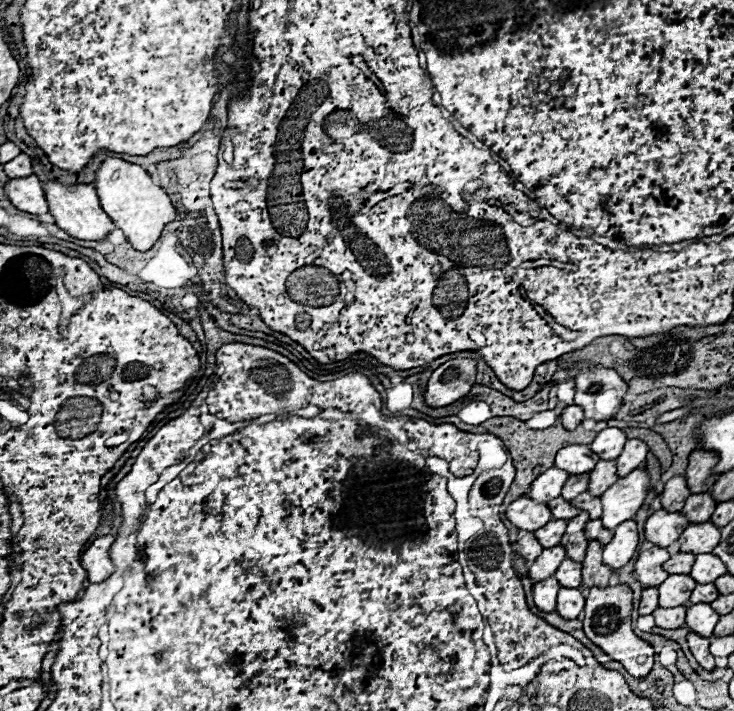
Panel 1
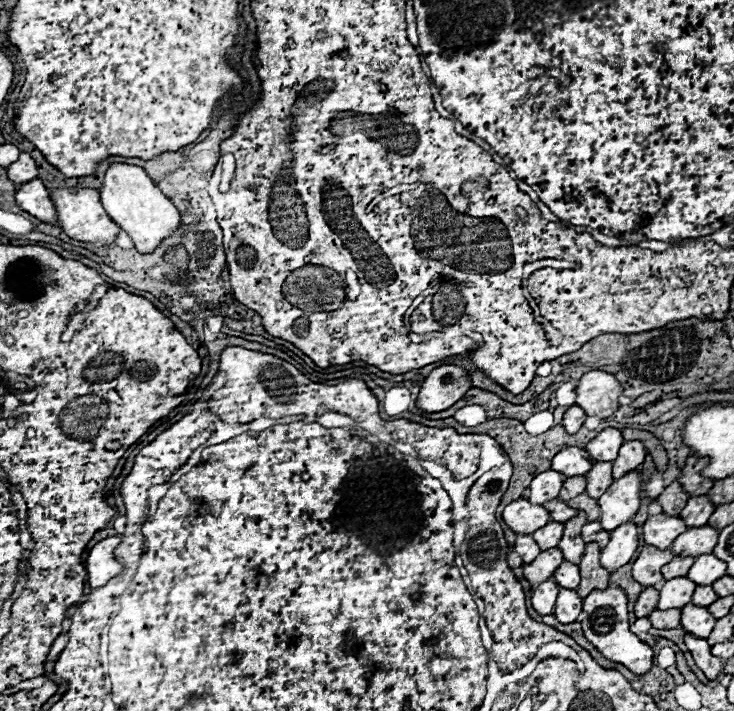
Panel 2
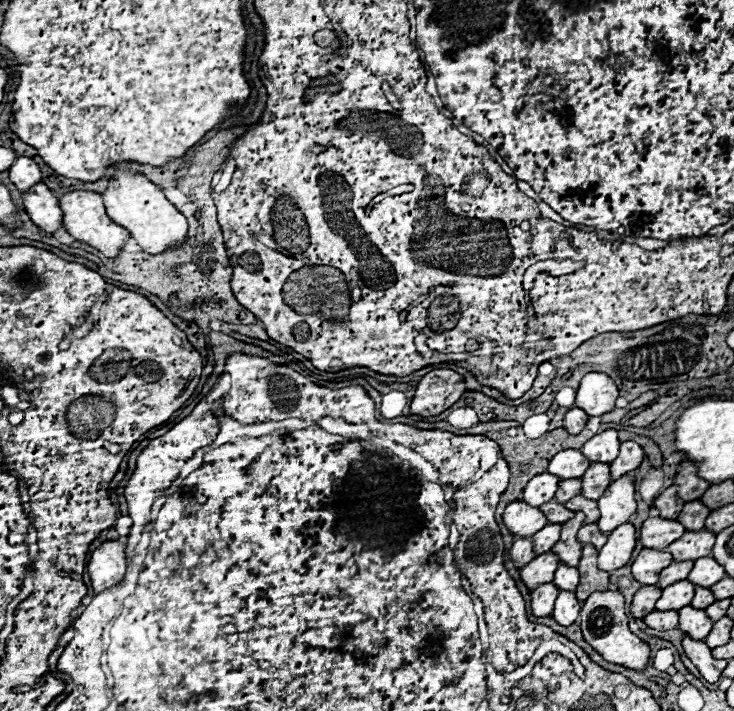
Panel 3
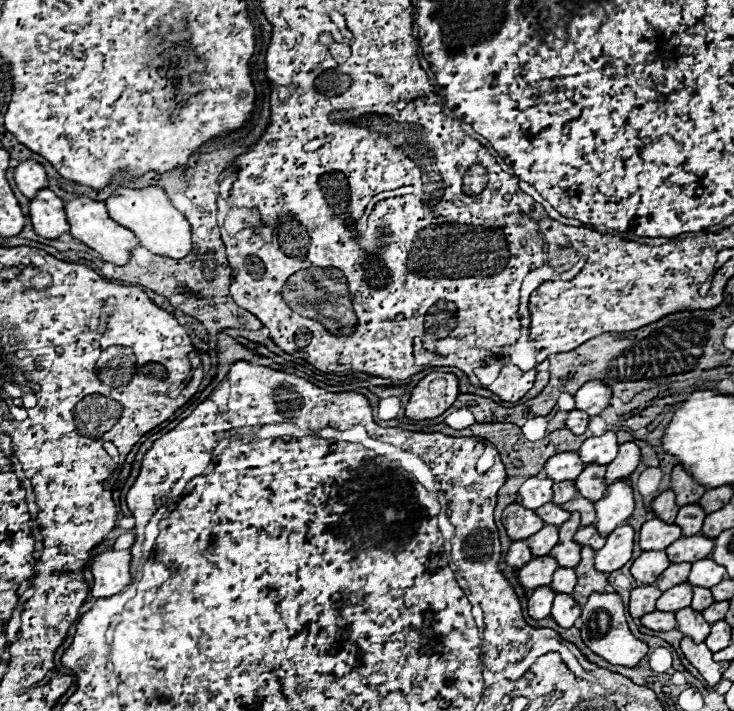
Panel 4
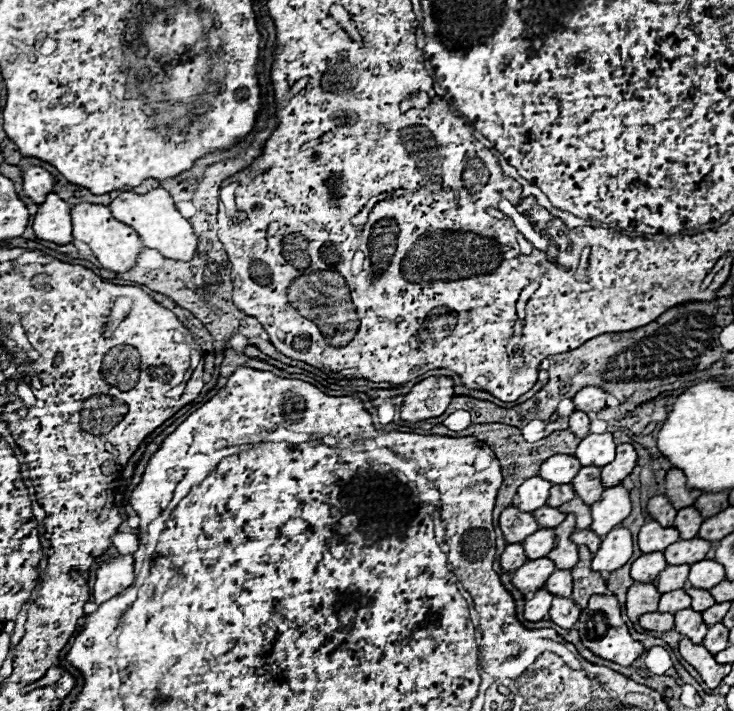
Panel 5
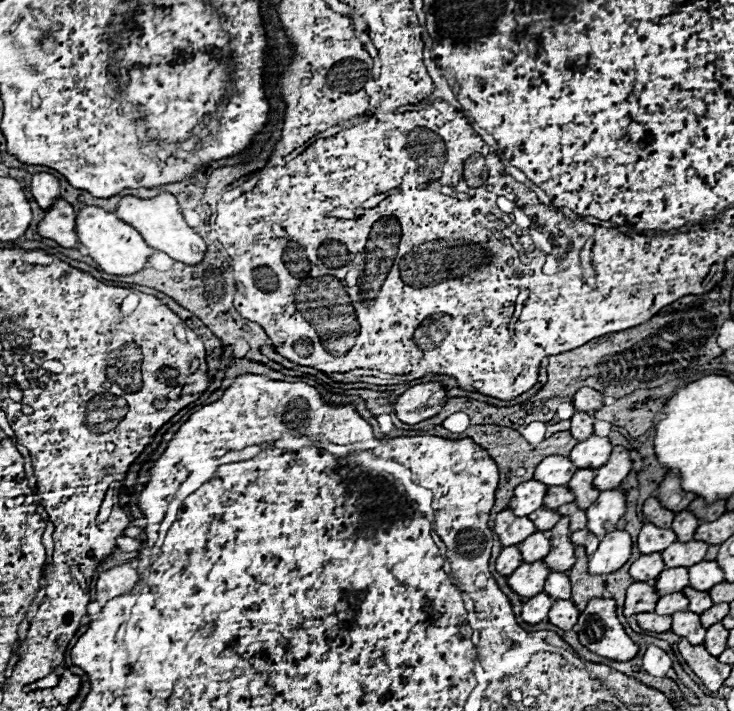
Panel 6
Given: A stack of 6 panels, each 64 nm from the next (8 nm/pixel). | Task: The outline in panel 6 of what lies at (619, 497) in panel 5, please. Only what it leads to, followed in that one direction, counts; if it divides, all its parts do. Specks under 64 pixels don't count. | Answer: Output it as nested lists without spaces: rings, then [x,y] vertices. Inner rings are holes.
[[[604,490],[600,492],[598,500],[586,510],[588,516],[588,530],[596,536],[604,536],[616,528],[618,518],[622,518],[626,512],[626,498],[624,492],[616,490]]]

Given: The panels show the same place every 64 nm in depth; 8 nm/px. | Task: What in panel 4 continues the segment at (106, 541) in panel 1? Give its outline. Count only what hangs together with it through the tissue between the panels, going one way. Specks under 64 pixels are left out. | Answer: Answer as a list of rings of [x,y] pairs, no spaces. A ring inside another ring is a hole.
[[[106,550],[100,552],[92,558],[90,564],[92,576],[94,576],[94,586],[92,586],[92,596],[98,598],[108,598],[116,592],[120,592],[124,586],[130,584],[130,552],[128,550]]]

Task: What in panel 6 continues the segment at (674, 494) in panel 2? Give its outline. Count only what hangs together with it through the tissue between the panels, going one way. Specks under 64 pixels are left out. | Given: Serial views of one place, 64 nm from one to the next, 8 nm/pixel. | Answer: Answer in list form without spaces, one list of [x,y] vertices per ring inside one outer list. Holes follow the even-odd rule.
[[[648,498],[642,506],[642,514],[648,522],[660,526],[660,528],[670,528],[672,520],[674,520],[674,512],[666,510],[658,498]]]

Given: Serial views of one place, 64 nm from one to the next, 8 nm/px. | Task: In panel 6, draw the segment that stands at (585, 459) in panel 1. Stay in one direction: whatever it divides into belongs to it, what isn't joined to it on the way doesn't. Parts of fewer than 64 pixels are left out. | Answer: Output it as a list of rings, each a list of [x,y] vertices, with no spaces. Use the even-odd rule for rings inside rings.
[[[548,456],[536,466],[534,478],[548,486],[566,486],[576,470],[578,468],[570,462],[568,456]]]

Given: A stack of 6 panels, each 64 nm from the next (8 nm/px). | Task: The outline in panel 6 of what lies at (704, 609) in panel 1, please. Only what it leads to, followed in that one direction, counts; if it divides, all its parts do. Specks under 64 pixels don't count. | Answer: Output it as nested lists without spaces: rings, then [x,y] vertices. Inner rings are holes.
[[[690,610],[672,614],[672,632],[686,638],[692,644],[702,644],[704,640],[704,626],[700,626],[700,616],[692,614]]]

